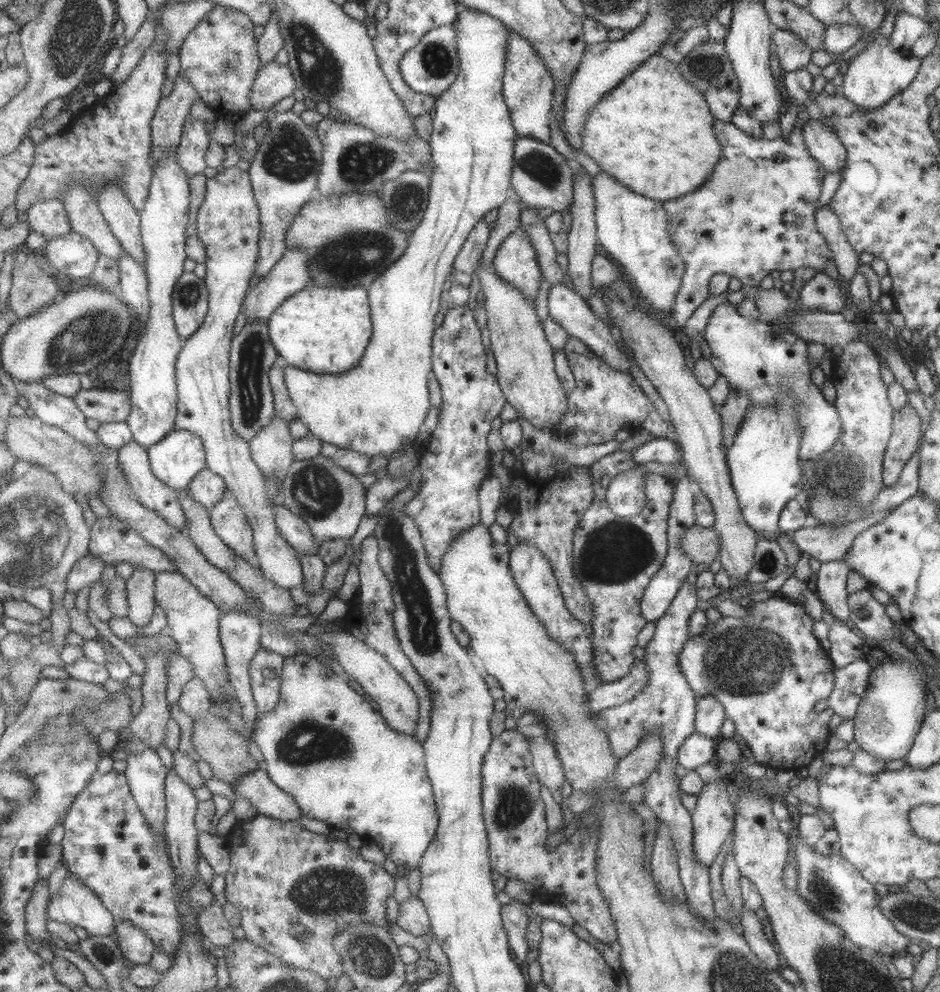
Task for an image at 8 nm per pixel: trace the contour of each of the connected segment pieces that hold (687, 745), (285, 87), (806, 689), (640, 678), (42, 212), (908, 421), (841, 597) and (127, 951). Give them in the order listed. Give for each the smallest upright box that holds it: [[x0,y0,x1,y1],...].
[[676,734,714,771],[253,61,297,110],[677,596,834,770],[589,658,649,714],[27,199,73,242],[882,405,921,486],[815,560,849,624],[115,920,158,965]]

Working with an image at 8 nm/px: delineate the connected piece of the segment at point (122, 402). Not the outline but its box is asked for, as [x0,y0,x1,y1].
[76,389,132,423]

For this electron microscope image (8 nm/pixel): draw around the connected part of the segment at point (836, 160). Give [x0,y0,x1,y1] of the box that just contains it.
[801,118,846,173]

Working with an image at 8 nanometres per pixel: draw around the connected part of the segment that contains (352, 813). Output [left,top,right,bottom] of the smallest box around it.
[252,652,440,870]

